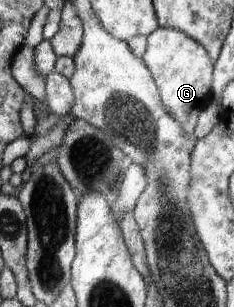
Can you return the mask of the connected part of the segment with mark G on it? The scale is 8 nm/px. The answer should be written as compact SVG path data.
M158 27L146 37L146 50L143 63L151 72L163 105L181 124L186 134L193 134L198 115L211 103L215 88L212 83L214 63L206 49L182 31Z

